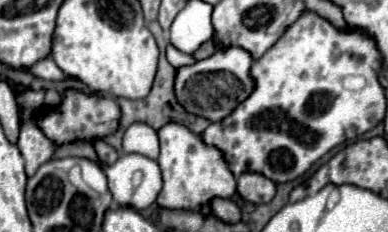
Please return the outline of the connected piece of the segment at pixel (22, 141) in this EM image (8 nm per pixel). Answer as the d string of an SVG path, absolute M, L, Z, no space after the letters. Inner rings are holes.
M27 118L21 126L21 136L19 136L17 148L21 150L21 156L25 158L27 176L33 176L35 170L51 158L51 154L55 152L57 146L43 136L43 132L35 126L33 118Z

